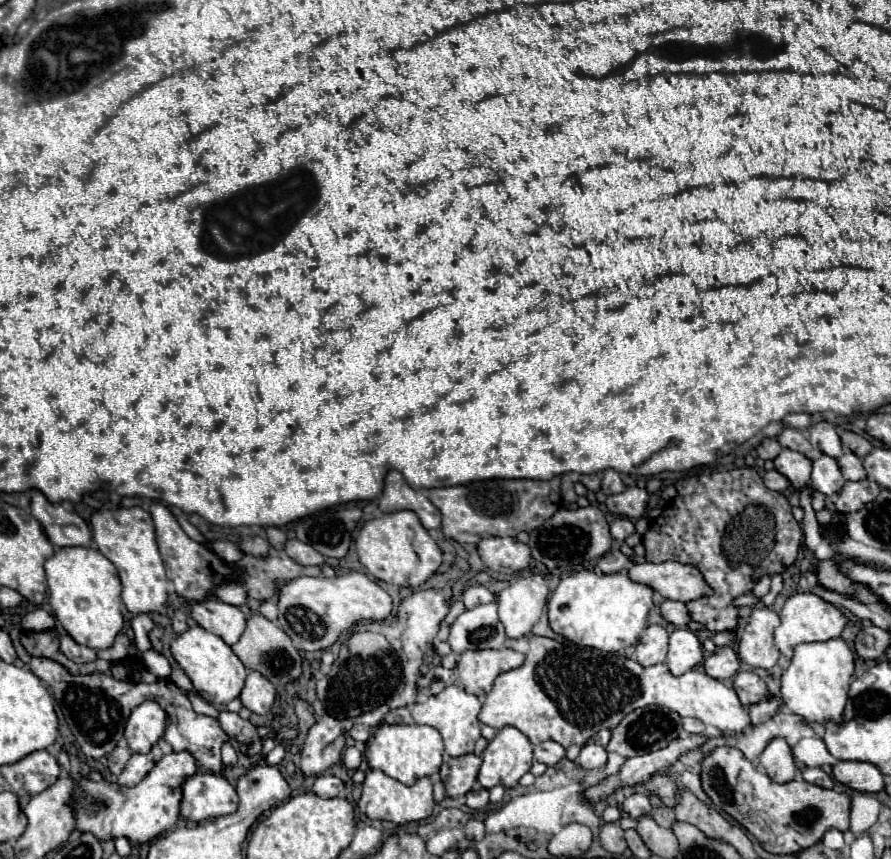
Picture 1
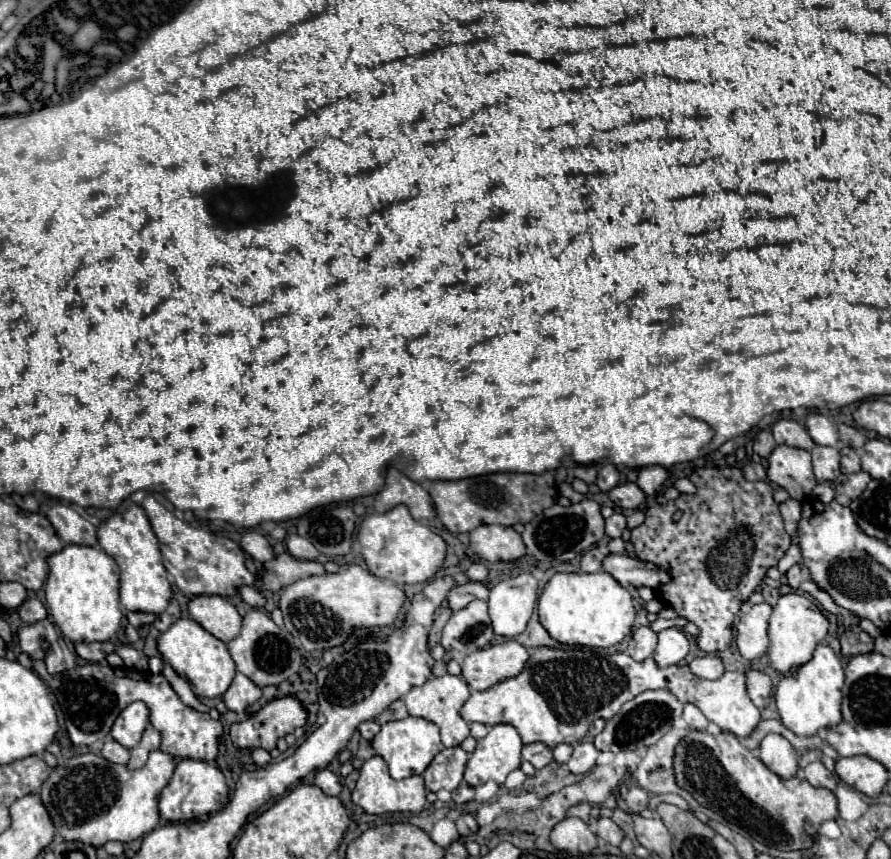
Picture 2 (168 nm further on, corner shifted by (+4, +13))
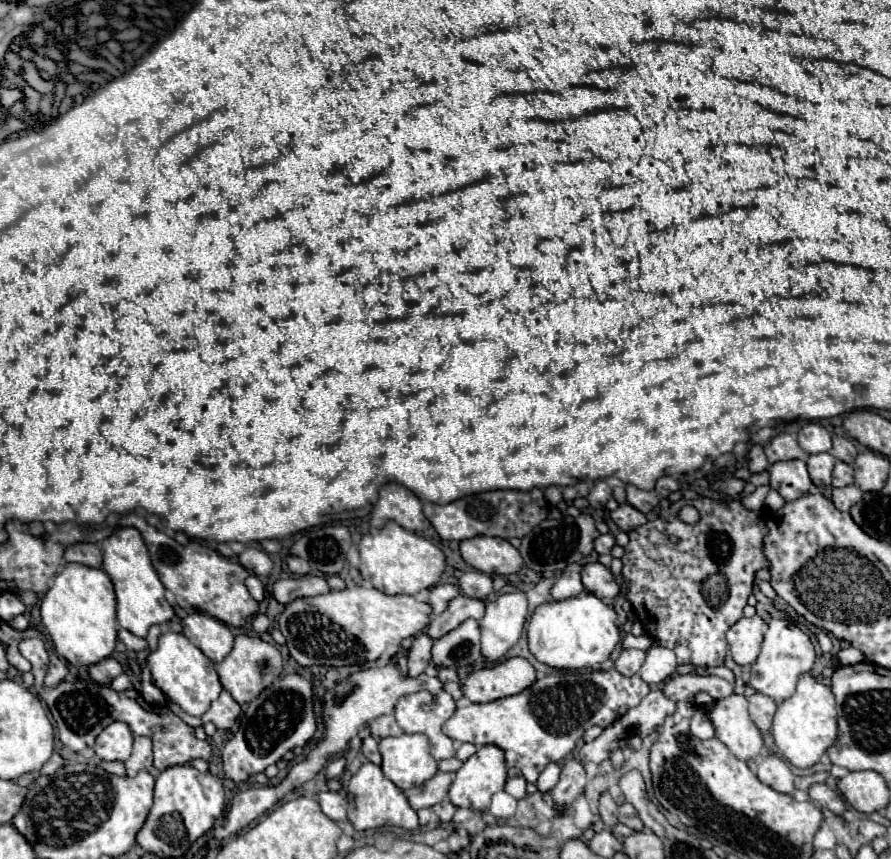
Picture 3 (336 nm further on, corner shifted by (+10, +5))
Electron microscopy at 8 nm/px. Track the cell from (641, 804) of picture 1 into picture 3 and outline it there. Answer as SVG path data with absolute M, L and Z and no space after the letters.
M622 803L618 807L618 821L624 823L624 825L628 825L628 827L632 827L632 829L636 829L636 831L644 829L644 825L642 825L636 809L632 805L628 805L628 803Z

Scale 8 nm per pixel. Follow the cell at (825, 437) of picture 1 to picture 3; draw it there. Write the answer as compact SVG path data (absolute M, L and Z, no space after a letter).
M806 423L798 433L798 443L810 455L830 451L832 447L830 433L820 423Z

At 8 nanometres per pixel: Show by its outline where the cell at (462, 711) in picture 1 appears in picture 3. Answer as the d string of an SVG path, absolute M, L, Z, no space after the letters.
M418 691L418 693L410 693L410 695L404 695L404 697L398 699L396 721L404 729L404 733L424 733L424 735L428 735L432 757L436 761L442 761L442 759L450 759L450 757L456 755L456 743L448 735L444 735L444 731L442 731L444 721L452 717L454 709L456 709L456 701L452 699L450 693L438 691L436 695L432 695L430 691Z

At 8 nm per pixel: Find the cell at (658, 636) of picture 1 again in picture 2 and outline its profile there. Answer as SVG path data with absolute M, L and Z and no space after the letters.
M640 627L632 633L632 639L628 643L628 655L634 659L634 661L644 661L648 659L654 649L656 649L656 639L658 635L650 629L650 627Z

